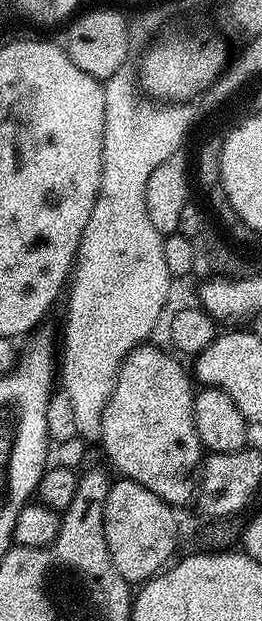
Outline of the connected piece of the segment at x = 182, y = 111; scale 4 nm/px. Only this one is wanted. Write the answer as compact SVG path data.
M130 60L104 82L104 97L106 118L103 126L100 189L90 214L90 222L86 222L86 230L82 230L76 263L66 288L68 305L64 308L64 341L58 344L58 384L70 397L74 423L78 425L76 435L87 442L100 439L102 414L116 385L120 363L151 337L148 335L155 330L168 304L168 291L174 284L174 277L166 266L164 237L158 230L154 230L150 214L146 214L146 181L155 167L178 154L176 152L183 146L193 124L200 118L186 102L156 101L144 95L139 85L137 65Z

